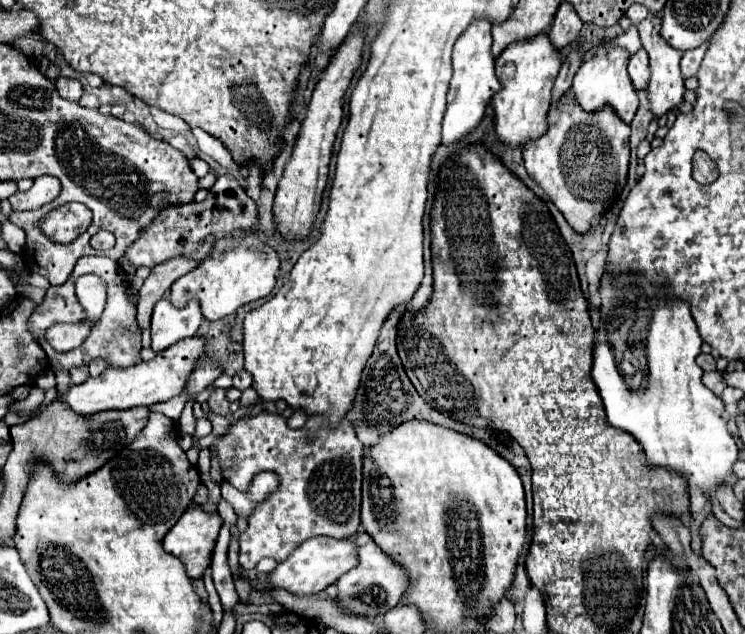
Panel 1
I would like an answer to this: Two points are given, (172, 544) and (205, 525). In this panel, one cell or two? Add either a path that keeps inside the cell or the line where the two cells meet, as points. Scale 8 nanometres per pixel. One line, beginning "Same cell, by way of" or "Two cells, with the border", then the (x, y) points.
Same cell, by way of (194, 543), (200, 529)

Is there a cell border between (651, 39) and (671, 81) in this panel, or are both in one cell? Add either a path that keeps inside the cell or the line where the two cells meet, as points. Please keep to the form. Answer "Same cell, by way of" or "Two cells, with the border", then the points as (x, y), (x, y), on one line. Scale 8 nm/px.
Same cell, by way of (669, 78)

